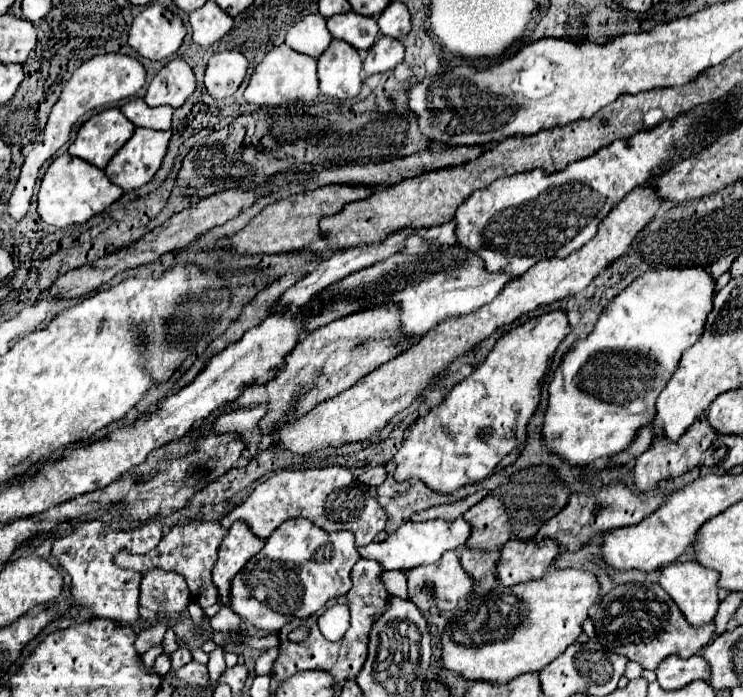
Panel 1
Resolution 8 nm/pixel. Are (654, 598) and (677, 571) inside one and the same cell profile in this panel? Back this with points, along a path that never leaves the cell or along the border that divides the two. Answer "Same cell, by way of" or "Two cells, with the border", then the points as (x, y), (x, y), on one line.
Two cells, with the border (658, 582), (665, 590), (665, 593), (668, 593), (669, 597), (676, 602), (678, 608), (684, 613), (686, 620), (692, 626), (703, 626)

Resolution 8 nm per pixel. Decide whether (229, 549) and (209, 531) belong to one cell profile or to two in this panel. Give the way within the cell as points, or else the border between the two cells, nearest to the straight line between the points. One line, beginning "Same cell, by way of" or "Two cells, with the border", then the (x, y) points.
Two cells, with the border (219, 602), (218, 589), (212, 582), (211, 573), (217, 560), (218, 548), (228, 535), (229, 529)

